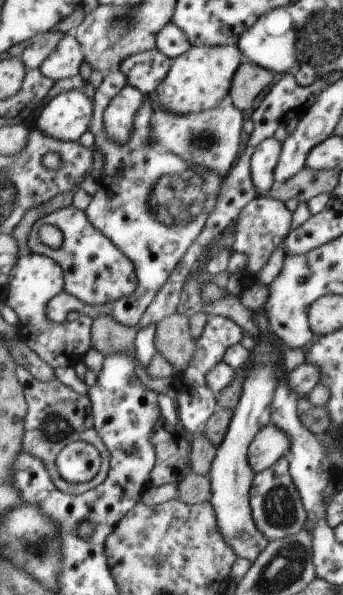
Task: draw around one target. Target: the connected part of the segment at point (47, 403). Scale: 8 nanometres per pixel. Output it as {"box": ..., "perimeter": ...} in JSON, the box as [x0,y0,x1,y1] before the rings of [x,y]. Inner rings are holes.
{"box":[17,365,111,494],"perimeter":[[[22,365],[17,367],[17,375],[19,376],[19,381],[23,384],[29,406],[29,411],[25,418],[23,451],[38,457],[45,464],[46,470],[50,473],[54,484],[61,491],[72,494],[84,494],[90,490],[91,486],[100,486],[109,475],[111,454],[95,429],[92,401],[88,396],[78,394],[58,379],[50,382],[39,381]],[[78,441],[94,445],[102,457],[101,471],[92,484],[88,482],[82,484],[69,483],[62,478],[58,470],[57,460],[60,453],[68,445]]]}

